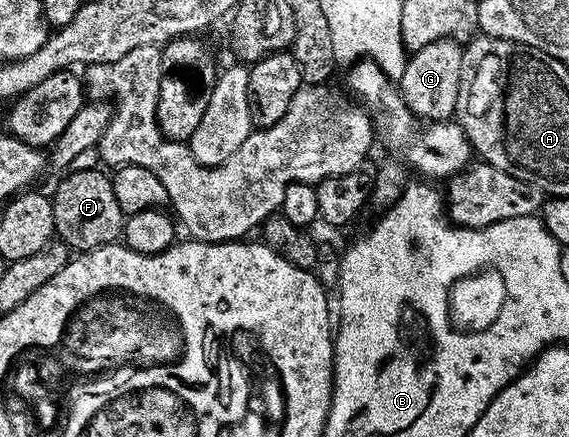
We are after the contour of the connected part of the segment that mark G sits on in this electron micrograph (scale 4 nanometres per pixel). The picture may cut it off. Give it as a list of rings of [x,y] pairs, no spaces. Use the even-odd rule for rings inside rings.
[[[448,38],[423,48],[406,61],[405,71],[399,80],[399,89],[401,99],[407,104],[414,119],[421,121],[422,118],[422,123],[425,124],[453,122],[456,119],[459,88],[466,73],[465,54],[461,50],[464,50],[462,43],[452,42]]]

